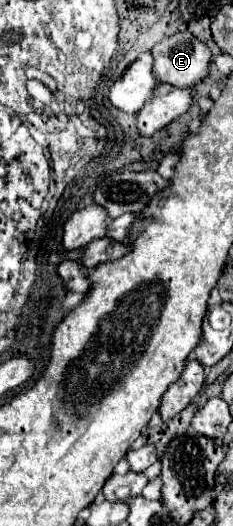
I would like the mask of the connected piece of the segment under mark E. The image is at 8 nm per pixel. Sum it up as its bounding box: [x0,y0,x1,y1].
[152,32,212,88]

